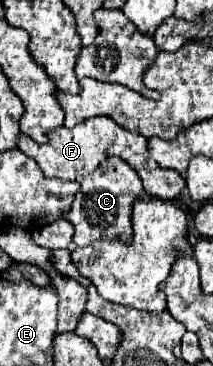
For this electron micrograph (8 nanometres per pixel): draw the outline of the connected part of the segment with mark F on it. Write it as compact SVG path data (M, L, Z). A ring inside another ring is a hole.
M89 118L89 122L81 122L75 128L59 128L49 134L47 144L37 144L25 134L19 138L19 150L23 150L27 156L31 156L47 174L47 178L61 178L61 180L77 180L79 176L95 170L105 158L109 156L119 156L125 162L131 164L131 168L139 174L143 180L143 188L149 196L153 198L163 198L163 200L175 200L181 190L185 188L185 180L181 174L175 174L173 170L163 170L149 154L147 148L147 138L141 138L133 132L123 130L119 124L111 122L111 118Z

